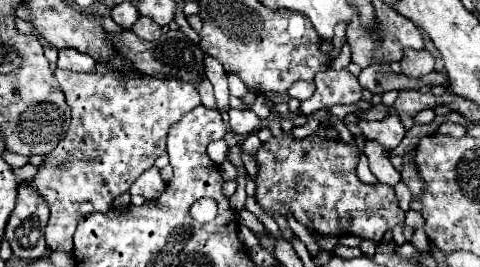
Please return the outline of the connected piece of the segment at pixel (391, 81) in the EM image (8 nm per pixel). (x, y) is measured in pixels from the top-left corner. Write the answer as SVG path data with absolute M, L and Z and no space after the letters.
M371 64L367 66L365 70L361 70L361 74L357 76L359 78L359 84L369 90L371 94L383 94L383 92L389 92L389 90L405 90L405 88L423 88L423 86L435 86L435 84L441 84L441 86L449 86L449 80L447 80L447 74L443 72L431 72L423 78L409 78L405 74L395 74L389 66L383 66L383 64Z

